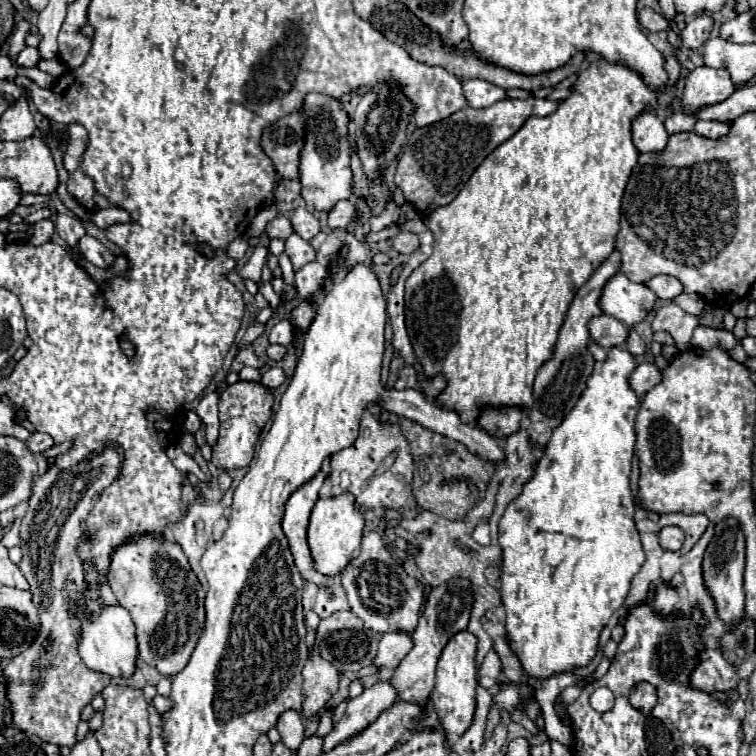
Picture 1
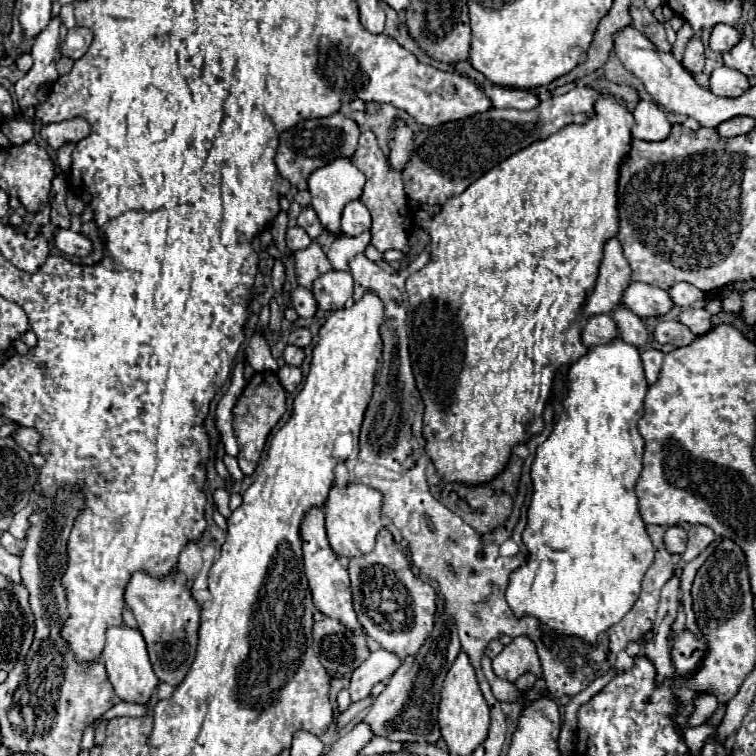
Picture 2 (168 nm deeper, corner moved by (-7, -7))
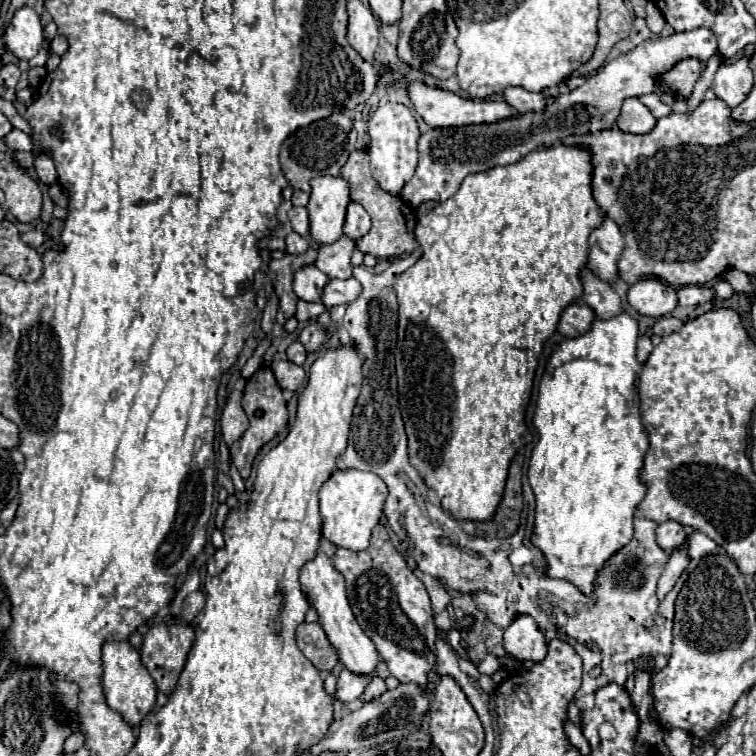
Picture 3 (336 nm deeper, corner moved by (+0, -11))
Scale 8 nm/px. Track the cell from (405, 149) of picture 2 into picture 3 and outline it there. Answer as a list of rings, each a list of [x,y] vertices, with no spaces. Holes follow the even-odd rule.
[[[386,102],[376,108],[376,112],[368,120],[368,156],[370,156],[370,170],[378,186],[388,192],[398,196],[404,188],[404,184],[414,176],[414,170],[418,166],[418,122],[412,116],[410,108],[404,104],[394,104]]]

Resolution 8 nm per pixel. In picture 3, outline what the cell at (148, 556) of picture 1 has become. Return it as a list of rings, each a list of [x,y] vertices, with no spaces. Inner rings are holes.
[[[156,624],[144,634],[140,658],[158,690],[172,694],[192,648],[194,630],[182,624]]]

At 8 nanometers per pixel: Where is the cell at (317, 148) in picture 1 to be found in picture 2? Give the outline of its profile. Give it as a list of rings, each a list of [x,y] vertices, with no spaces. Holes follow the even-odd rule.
[[[341,156],[335,158],[333,162],[329,162],[323,168],[317,168],[311,176],[309,176],[309,192],[311,192],[311,208],[317,212],[321,224],[337,234],[341,232],[341,212],[343,206],[351,200],[359,200],[363,194],[363,184],[365,184],[365,176],[351,164],[349,156]]]

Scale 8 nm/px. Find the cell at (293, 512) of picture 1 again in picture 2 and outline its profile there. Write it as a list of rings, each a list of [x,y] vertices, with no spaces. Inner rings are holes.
[[[315,506],[307,512],[307,516],[303,516],[303,524],[301,524],[301,540],[303,540],[303,562],[305,562],[305,576],[309,580],[309,588],[313,594],[313,602],[315,606],[329,618],[337,618],[341,620],[347,628],[355,630],[361,628],[361,624],[357,622],[353,604],[351,604],[351,588],[349,588],[349,574],[347,570],[339,564],[335,552],[331,550],[327,536],[325,536],[325,526],[323,526],[323,506]]]

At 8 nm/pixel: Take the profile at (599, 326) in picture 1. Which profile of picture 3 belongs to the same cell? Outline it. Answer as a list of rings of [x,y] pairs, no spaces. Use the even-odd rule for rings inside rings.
[[[572,302],[570,306],[566,306],[562,310],[562,316],[558,322],[558,332],[564,338],[574,338],[578,334],[584,334],[590,328],[592,320],[594,320],[592,308],[588,308],[586,304],[580,304],[580,302]]]

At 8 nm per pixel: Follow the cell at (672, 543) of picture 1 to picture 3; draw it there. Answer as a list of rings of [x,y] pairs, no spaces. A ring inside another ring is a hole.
[[[674,520],[660,522],[658,528],[656,528],[656,542],[664,550],[674,550],[676,546],[680,546],[684,542],[684,538],[686,538],[684,526],[678,524],[678,522],[674,522]]]

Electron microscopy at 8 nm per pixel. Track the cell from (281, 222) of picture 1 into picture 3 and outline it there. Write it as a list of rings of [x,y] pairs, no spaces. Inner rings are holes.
[[[290,232],[286,236],[286,252],[288,254],[304,254],[308,250],[308,240],[296,232]]]

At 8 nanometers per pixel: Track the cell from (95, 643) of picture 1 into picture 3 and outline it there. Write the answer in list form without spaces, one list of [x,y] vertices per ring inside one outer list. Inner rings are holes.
[[[106,642],[102,648],[102,668],[104,668],[102,684],[106,704],[114,712],[118,712],[126,724],[140,726],[144,716],[150,714],[156,706],[156,686],[148,670],[142,666],[140,654],[128,642]]]

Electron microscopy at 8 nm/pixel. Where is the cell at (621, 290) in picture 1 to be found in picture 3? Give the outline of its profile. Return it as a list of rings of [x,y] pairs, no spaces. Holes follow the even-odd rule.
[[[648,278],[636,282],[628,292],[628,302],[634,310],[646,316],[666,316],[678,306],[676,288],[664,284],[658,278]]]

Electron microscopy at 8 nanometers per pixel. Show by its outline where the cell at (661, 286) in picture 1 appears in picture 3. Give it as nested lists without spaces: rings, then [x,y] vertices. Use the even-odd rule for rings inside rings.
[[[684,286],[684,288],[678,288],[680,306],[706,304],[712,298],[714,298],[714,288],[706,288],[706,286]]]

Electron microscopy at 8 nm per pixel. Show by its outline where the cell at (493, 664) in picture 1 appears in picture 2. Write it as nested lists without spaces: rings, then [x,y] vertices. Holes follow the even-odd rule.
[[[525,636],[513,638],[513,642],[505,646],[499,656],[493,658],[493,672],[509,682],[515,682],[525,672],[533,672],[537,678],[540,678],[541,662],[535,652],[535,644]]]

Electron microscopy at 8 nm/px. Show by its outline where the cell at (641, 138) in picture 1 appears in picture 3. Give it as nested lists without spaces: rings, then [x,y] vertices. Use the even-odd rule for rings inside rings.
[[[628,98],[622,104],[622,112],[618,116],[618,128],[630,134],[646,134],[654,128],[656,118],[650,114],[650,110],[638,100]]]

